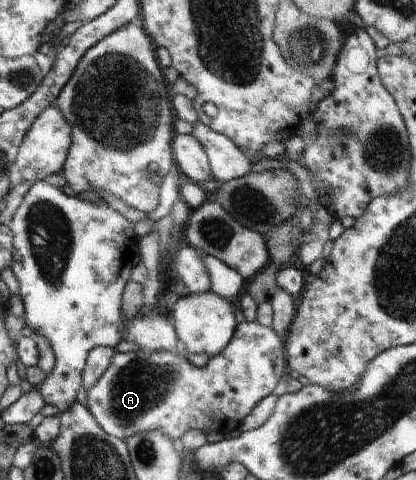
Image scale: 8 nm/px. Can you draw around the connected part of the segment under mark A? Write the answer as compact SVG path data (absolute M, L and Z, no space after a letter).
M258 322L238 324L234 339L230 345L215 355L205 367L194 367L189 363L187 354L169 353L169 351L131 351L131 353L116 352L111 359L109 368L89 391L87 391L87 405L91 416L110 436L121 439L124 443L131 435L141 431L161 429L171 439L182 438L183 433L195 429L200 431L217 431L223 435L241 428L243 419L251 413L251 409L273 394L279 384L279 367L281 378L287 365L284 341L279 343L279 335L273 327L265 327Z

